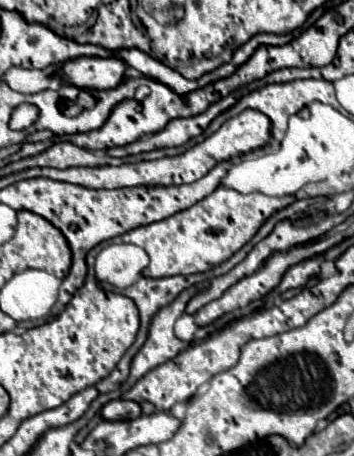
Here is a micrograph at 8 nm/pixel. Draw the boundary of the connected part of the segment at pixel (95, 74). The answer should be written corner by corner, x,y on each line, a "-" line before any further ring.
76,58
64,62
58,74
78,88
90,90
108,90
116,88
126,76
124,70
128,64
118,58

